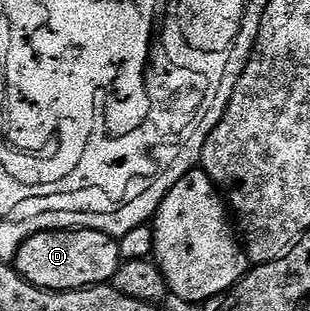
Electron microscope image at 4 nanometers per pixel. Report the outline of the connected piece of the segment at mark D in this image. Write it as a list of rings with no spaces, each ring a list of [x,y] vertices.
[[[74,229],[71,231],[44,231],[33,235],[17,251],[17,272],[31,281],[31,285],[52,291],[74,291],[80,287],[100,287],[108,284],[123,260],[118,240],[101,231]]]

